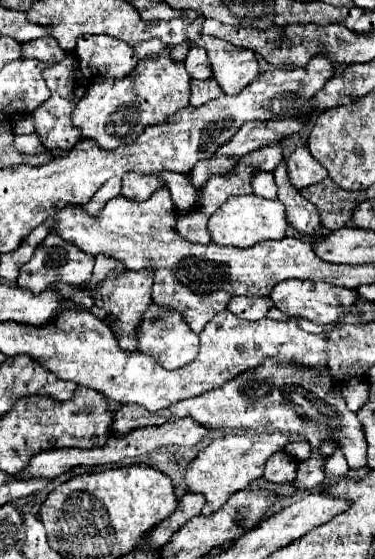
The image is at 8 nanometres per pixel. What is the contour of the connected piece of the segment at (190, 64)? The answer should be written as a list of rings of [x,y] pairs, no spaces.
[[[193,47],[189,51],[185,67],[192,79],[205,80],[213,75],[206,51],[202,47]]]

